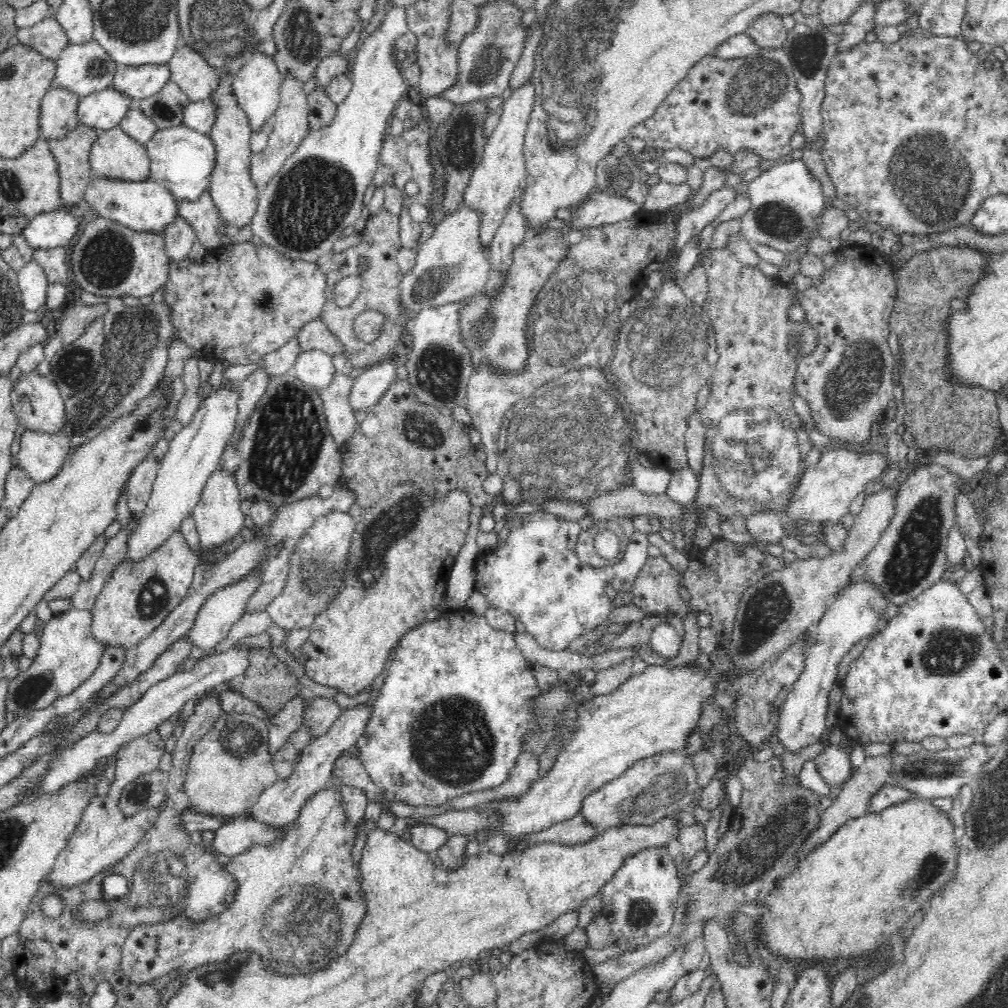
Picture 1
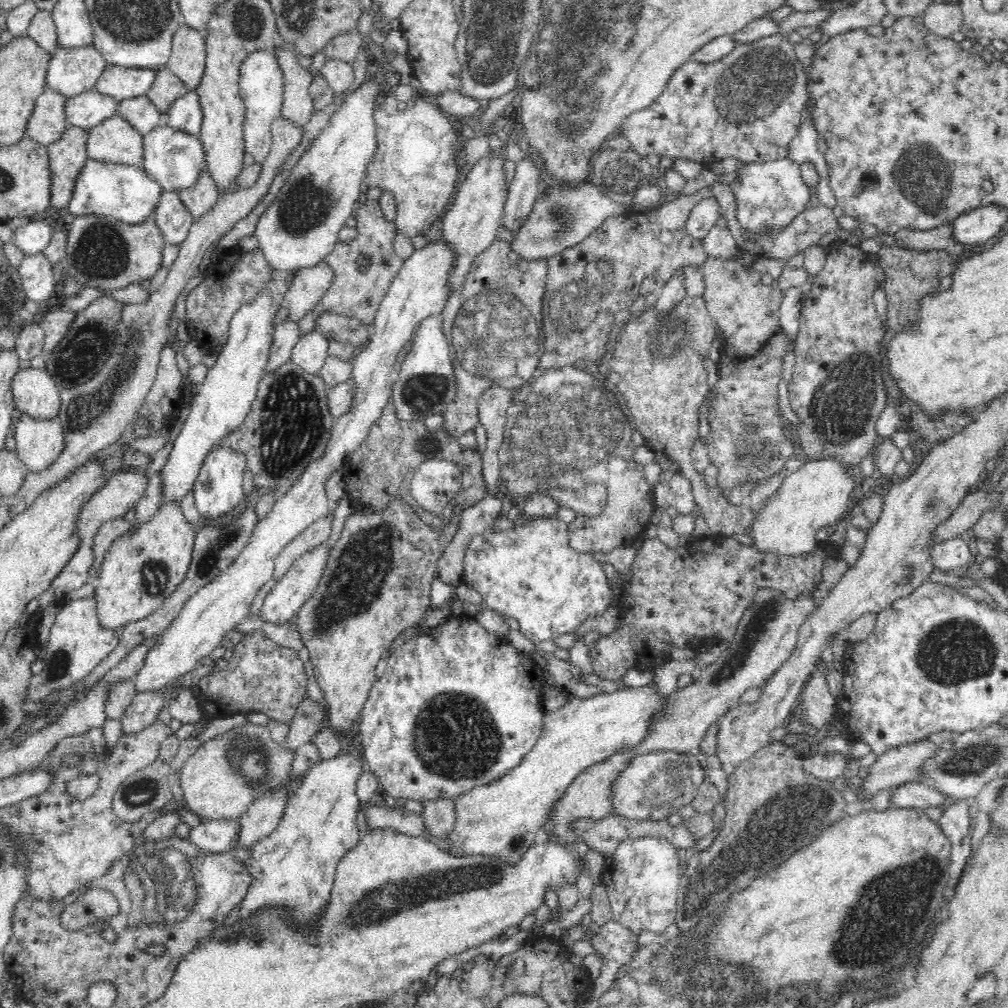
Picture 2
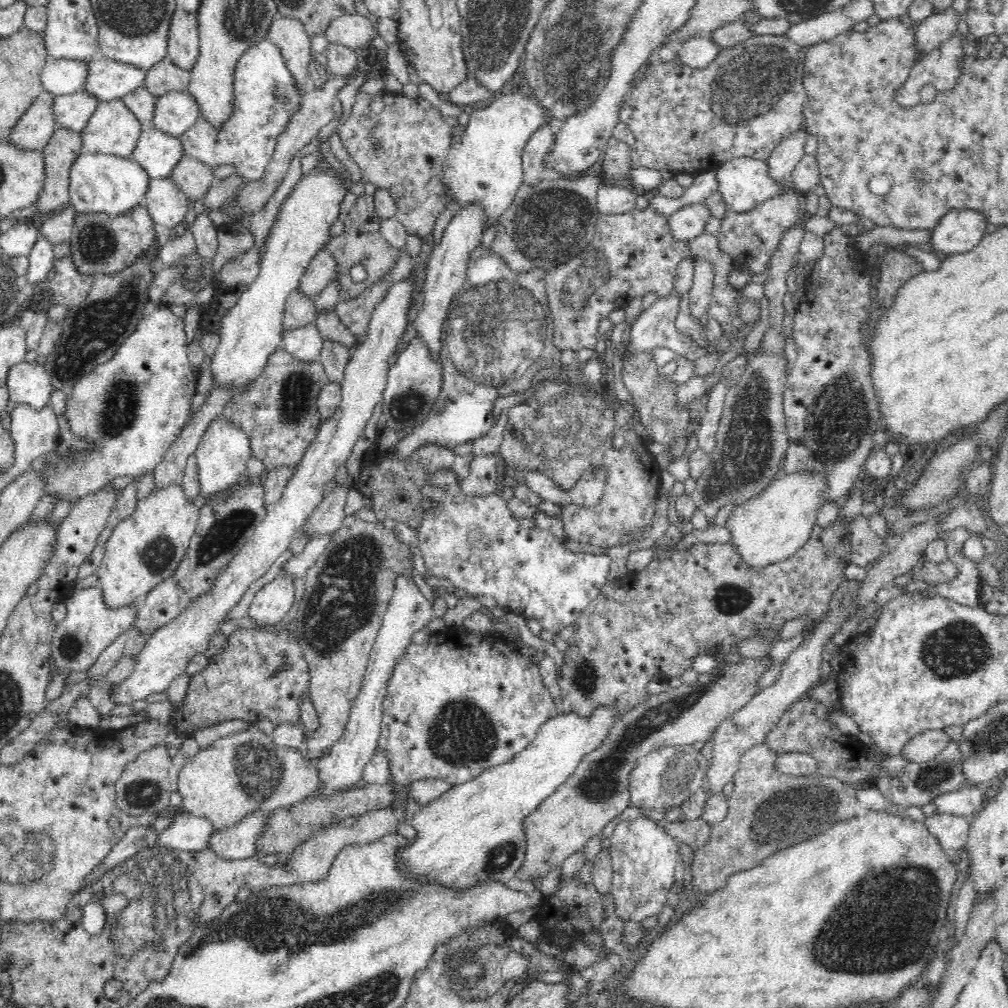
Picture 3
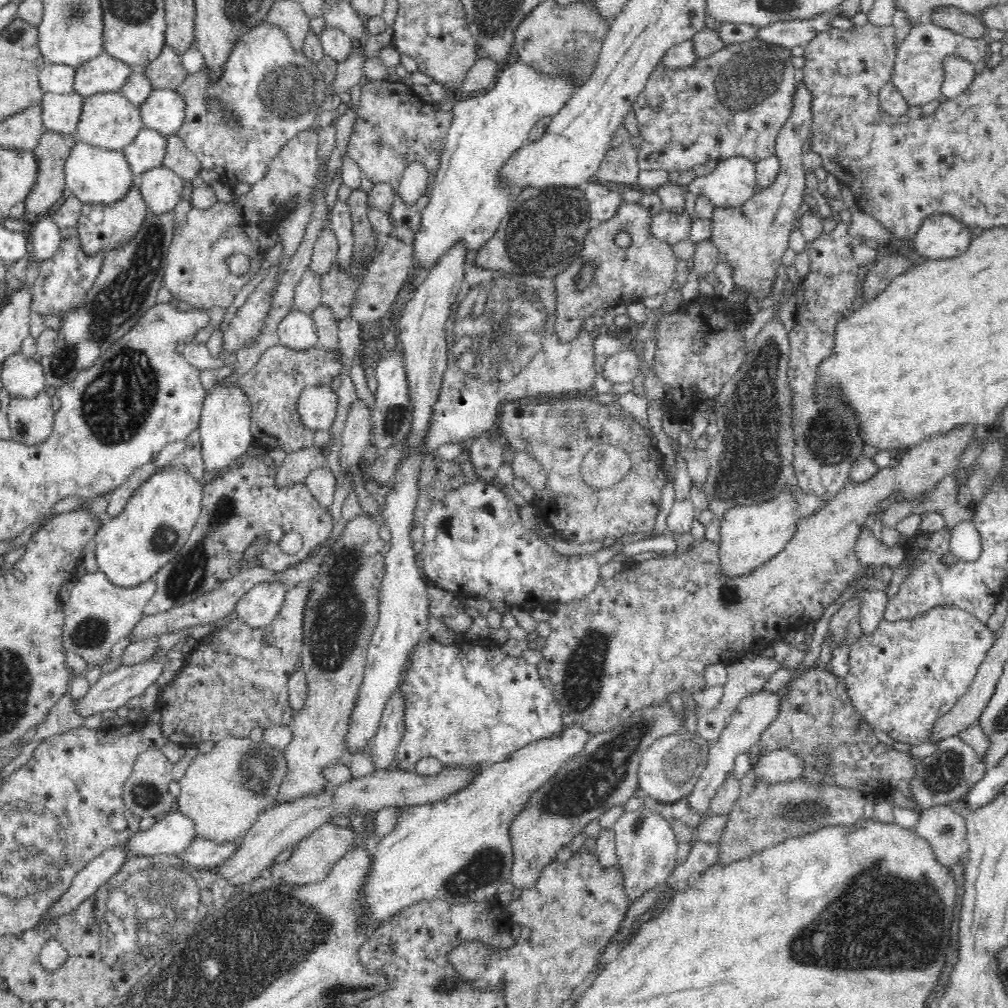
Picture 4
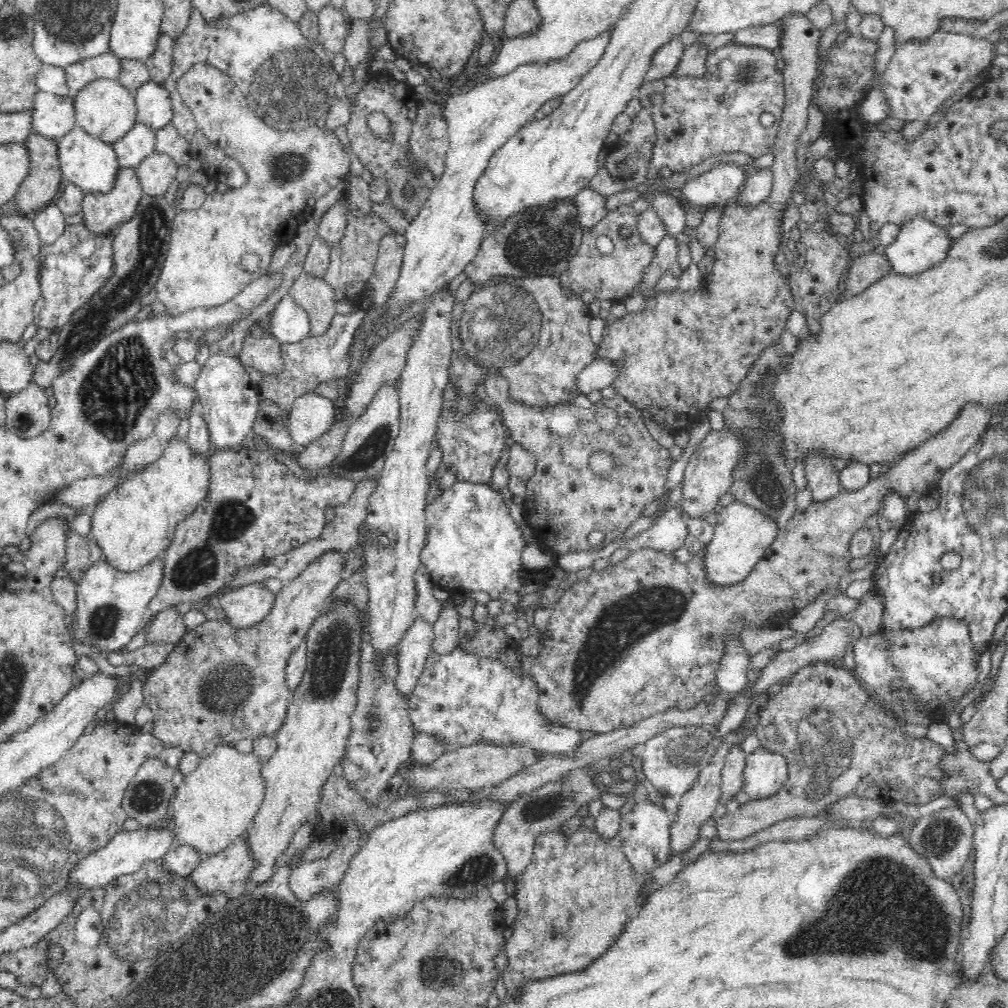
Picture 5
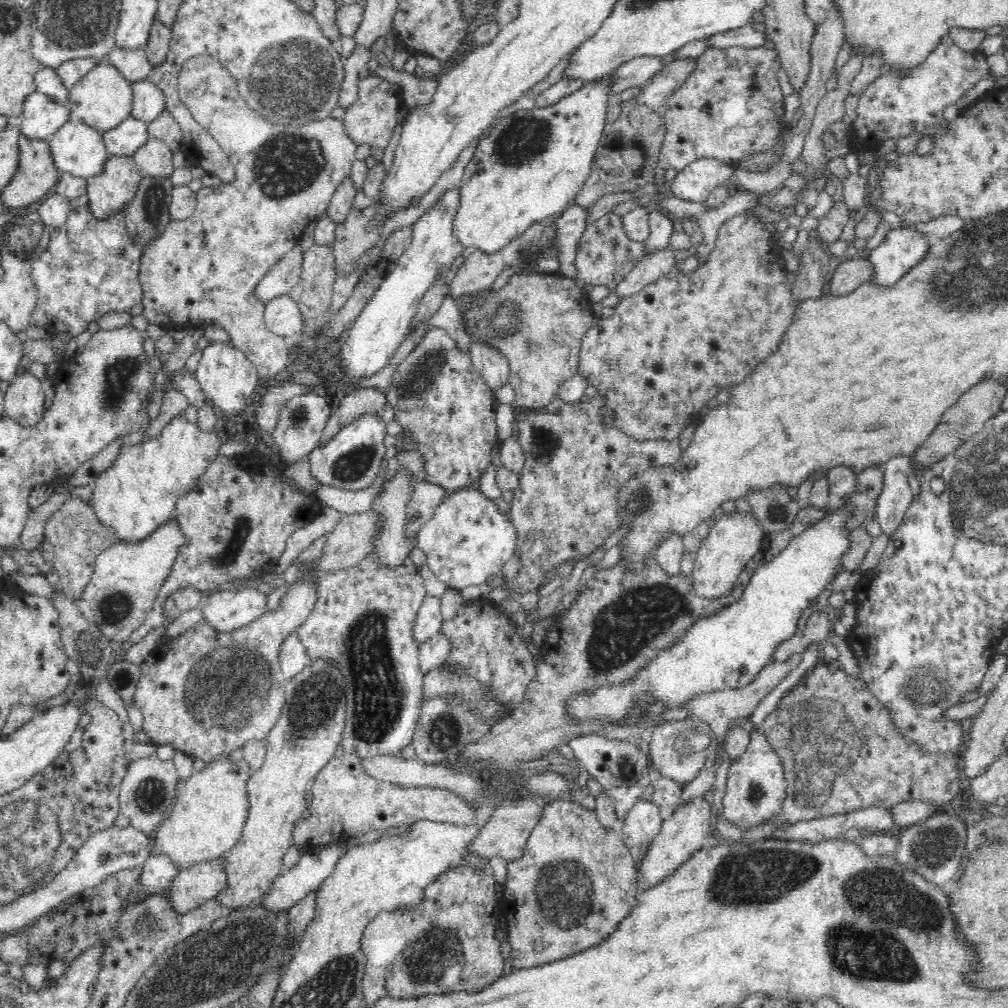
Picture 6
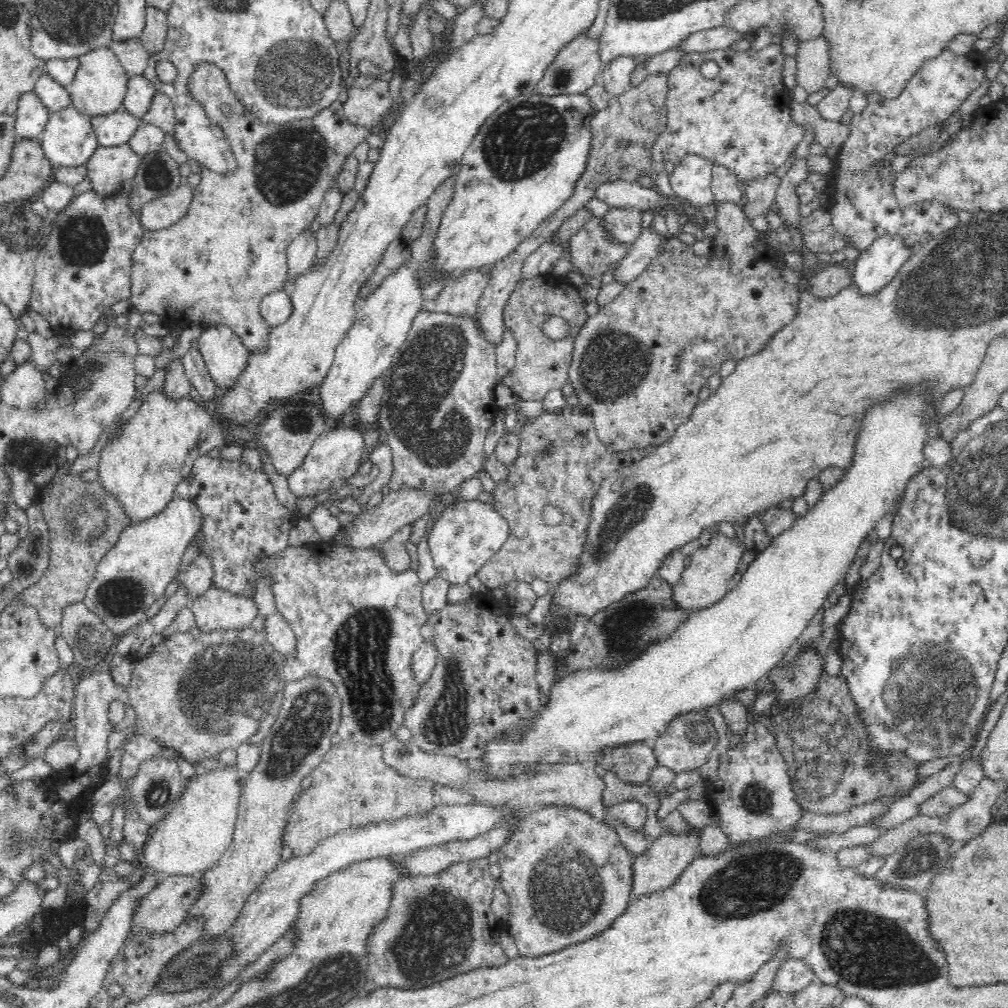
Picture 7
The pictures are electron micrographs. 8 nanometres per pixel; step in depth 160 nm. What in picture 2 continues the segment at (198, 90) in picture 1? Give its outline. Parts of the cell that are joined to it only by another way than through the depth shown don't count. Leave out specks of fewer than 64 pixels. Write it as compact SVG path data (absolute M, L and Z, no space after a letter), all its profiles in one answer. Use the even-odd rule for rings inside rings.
M180 23L173 32L171 53L166 65L190 91L196 90L204 76L205 37L188 23Z

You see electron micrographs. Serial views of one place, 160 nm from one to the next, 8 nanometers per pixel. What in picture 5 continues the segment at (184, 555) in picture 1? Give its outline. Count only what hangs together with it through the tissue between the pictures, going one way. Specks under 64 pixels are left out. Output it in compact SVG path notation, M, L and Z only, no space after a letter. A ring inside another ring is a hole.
M174 436L167 440L162 454L151 463L146 463L141 469L130 471L112 490L102 495L90 511L91 534L98 541L107 558L115 568L124 571L140 570L148 562L162 555L170 546L178 521L190 514L195 506L206 496L210 478L208 454L198 453L190 447L188 437Z

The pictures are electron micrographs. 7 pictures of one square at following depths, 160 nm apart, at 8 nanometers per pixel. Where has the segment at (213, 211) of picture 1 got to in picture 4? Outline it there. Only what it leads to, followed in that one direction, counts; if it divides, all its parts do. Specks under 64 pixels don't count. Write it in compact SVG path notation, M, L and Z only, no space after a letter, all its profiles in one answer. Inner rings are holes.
M177 133L166 137L166 154L162 164L176 171L182 180L191 181L202 170L198 157L191 153Z

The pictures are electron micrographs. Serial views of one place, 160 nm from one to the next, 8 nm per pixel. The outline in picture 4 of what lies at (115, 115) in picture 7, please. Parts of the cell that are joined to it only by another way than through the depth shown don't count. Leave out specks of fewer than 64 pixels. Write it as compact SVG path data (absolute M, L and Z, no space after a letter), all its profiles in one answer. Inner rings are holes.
M142 128L138 136L121 151L135 177L156 165L162 165L166 154L166 138L150 128Z

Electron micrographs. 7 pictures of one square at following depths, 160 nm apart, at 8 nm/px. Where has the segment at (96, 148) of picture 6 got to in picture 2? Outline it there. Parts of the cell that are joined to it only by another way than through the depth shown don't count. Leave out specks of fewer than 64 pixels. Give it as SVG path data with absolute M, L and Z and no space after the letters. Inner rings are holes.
M87 157L75 178L75 187L67 207L75 217L103 215L126 224L138 224L152 218L162 190L143 168Z

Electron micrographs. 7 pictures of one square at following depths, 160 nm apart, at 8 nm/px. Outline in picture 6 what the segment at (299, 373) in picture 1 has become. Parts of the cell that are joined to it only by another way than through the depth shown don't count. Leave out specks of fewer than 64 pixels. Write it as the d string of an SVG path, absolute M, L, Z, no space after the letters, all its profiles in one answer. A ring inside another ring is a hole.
M290 294L275 296L266 301L264 316L266 326L287 341L302 329L303 315Z

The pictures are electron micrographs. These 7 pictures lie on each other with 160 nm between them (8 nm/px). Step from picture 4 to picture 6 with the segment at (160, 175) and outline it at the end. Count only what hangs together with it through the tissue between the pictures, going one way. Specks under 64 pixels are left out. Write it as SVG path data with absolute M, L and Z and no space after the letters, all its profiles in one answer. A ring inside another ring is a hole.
M149 137L132 156L138 165L142 176L146 175L172 175L173 152L158 138Z

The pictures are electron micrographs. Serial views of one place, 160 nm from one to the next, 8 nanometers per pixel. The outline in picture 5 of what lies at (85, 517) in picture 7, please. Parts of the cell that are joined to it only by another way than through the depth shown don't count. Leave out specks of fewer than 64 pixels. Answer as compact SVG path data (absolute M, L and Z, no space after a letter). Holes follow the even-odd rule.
M66 527L63 538L65 541L62 571L66 570L66 579L77 584L82 581L94 562L104 558L105 552L91 533L78 534Z

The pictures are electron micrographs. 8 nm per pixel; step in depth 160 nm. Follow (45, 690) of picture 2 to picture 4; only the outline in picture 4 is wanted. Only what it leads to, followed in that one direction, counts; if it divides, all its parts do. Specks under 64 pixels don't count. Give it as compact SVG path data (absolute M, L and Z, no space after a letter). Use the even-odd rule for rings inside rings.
M100 570L80 576L70 592L67 604L62 605L65 616L62 636L64 650L78 654L89 665L100 665L110 654L112 646L120 642L121 638L128 638L146 617L144 608L156 590L154 577L138 586L117 586Z

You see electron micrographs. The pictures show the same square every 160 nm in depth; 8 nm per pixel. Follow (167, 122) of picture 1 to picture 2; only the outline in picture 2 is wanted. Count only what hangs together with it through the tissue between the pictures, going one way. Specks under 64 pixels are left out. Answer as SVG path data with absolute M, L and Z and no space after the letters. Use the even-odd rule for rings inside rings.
M164 65L156 68L156 78L148 89L147 96L162 114L166 114L174 99L186 95L189 91L184 82Z

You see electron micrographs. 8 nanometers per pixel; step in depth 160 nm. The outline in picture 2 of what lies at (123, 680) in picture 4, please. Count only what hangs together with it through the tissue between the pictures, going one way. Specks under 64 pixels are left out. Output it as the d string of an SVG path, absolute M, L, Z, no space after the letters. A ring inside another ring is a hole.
M434 241L426 246L416 249L401 266L395 280L392 281L386 294L379 302L378 310L374 315L374 326L370 326L370 335L366 342L356 348L351 362L351 378L350 381L354 385L354 394L349 406L349 409L334 419L330 427L329 439L323 446L323 453L316 458L313 458L299 474L299 477L288 487L286 492L279 494L277 501L271 508L271 511L259 519L258 524L254 527L251 537L247 540L246 546L242 548L238 558L228 566L226 570L222 570L212 582L208 582L206 586L202 586L194 594L178 612L178 616L174 618L174 622L170 624L163 634L156 636L153 645L146 651L143 656L142 666L137 670L134 676L136 693L156 693L162 691L171 685L170 682L179 676L194 670L201 663L202 658L206 658L214 648L218 648L220 641L227 636L229 631L237 628L237 625L250 613L250 608L254 597L258 590L273 578L275 572L275 563L281 551L286 548L287 544L296 538L311 522L314 522L319 516L325 515L332 505L326 497L326 482L330 480L330 476L336 470L344 470L347 468L348 460L351 458L354 450L368 436L371 426L382 416L382 410L391 398L391 392L395 381L396 373L394 365L396 358L402 347L408 343L413 337L413 332L417 326L426 318L432 315L439 315L442 306L446 304L450 294L447 294L445 289L447 270L451 265L453 254L443 246L443 242Z

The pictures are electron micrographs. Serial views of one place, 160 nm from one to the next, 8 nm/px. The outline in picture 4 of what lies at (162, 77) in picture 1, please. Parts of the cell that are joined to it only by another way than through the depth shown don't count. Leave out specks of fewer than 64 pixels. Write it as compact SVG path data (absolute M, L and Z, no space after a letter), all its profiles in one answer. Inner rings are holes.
M104 51L75 68L74 90L82 99L98 92L118 92L130 74L130 66Z

